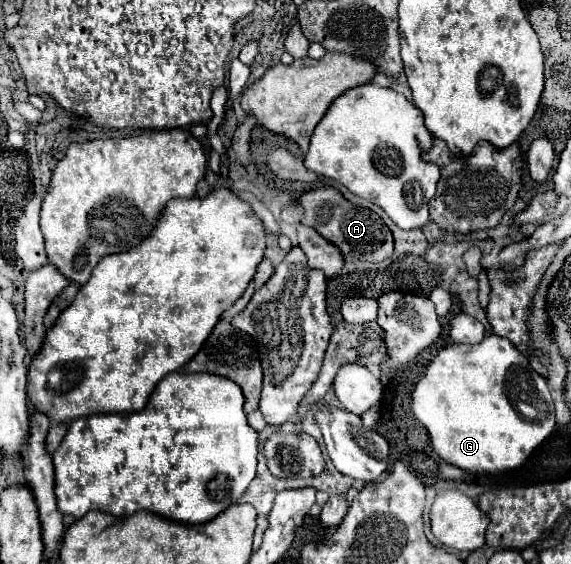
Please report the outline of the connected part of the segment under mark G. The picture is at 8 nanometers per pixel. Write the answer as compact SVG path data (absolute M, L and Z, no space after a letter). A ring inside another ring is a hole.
M489 334L473 346L443 346L421 374L411 398L413 416L427 428L434 452L445 462L477 474L501 474L519 468L555 426L555 406L547 380L531 368L529 358L523 352L497 334Z

